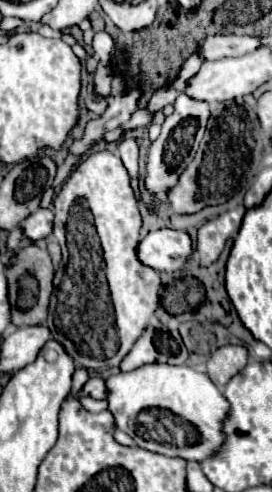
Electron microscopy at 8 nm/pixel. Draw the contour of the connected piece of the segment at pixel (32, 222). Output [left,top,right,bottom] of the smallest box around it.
[23,208,53,242]

